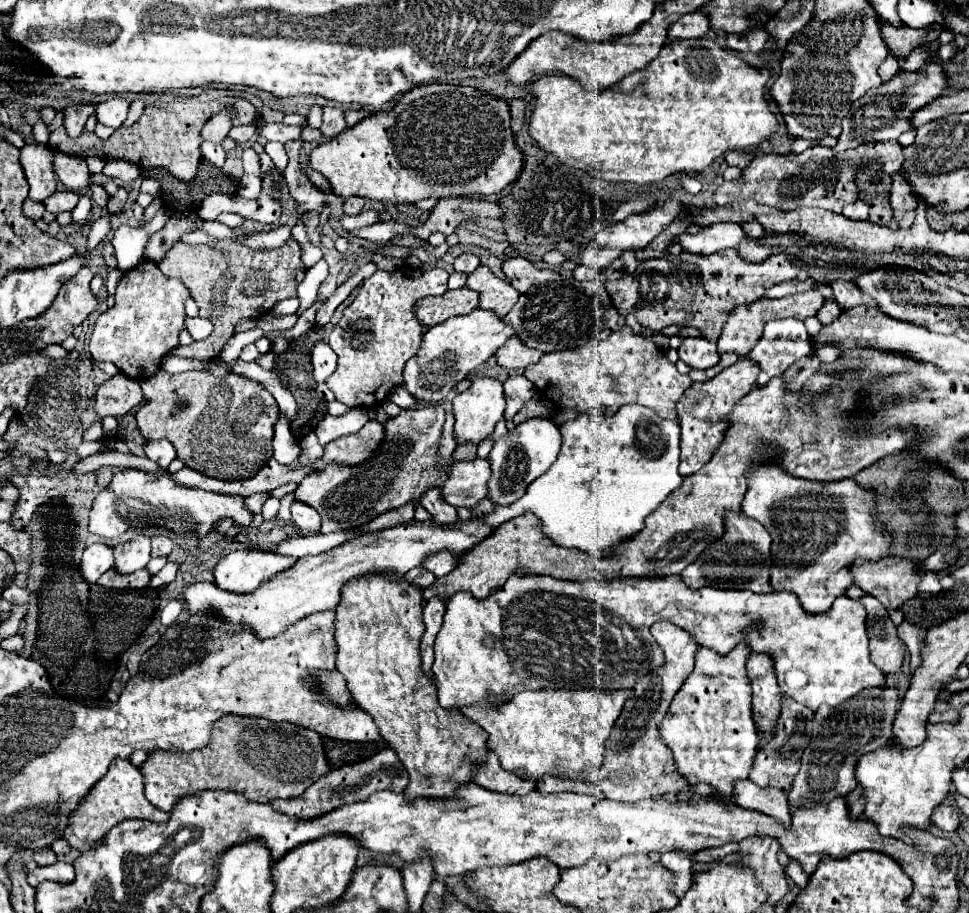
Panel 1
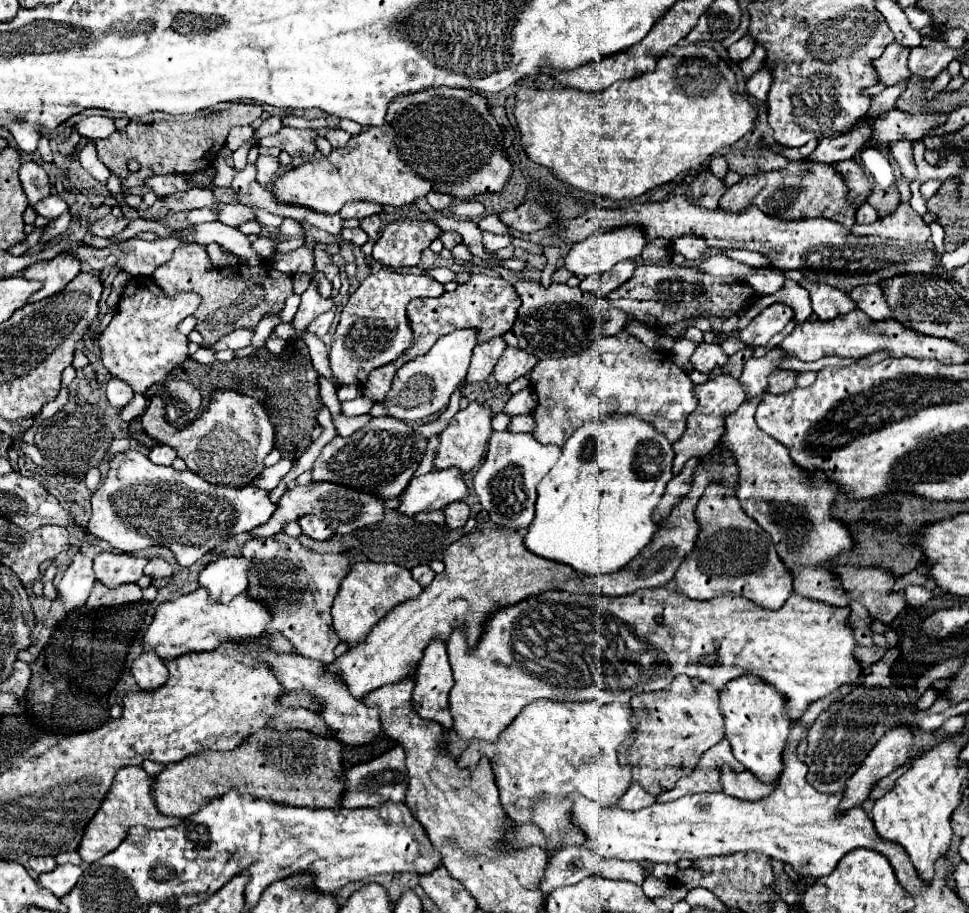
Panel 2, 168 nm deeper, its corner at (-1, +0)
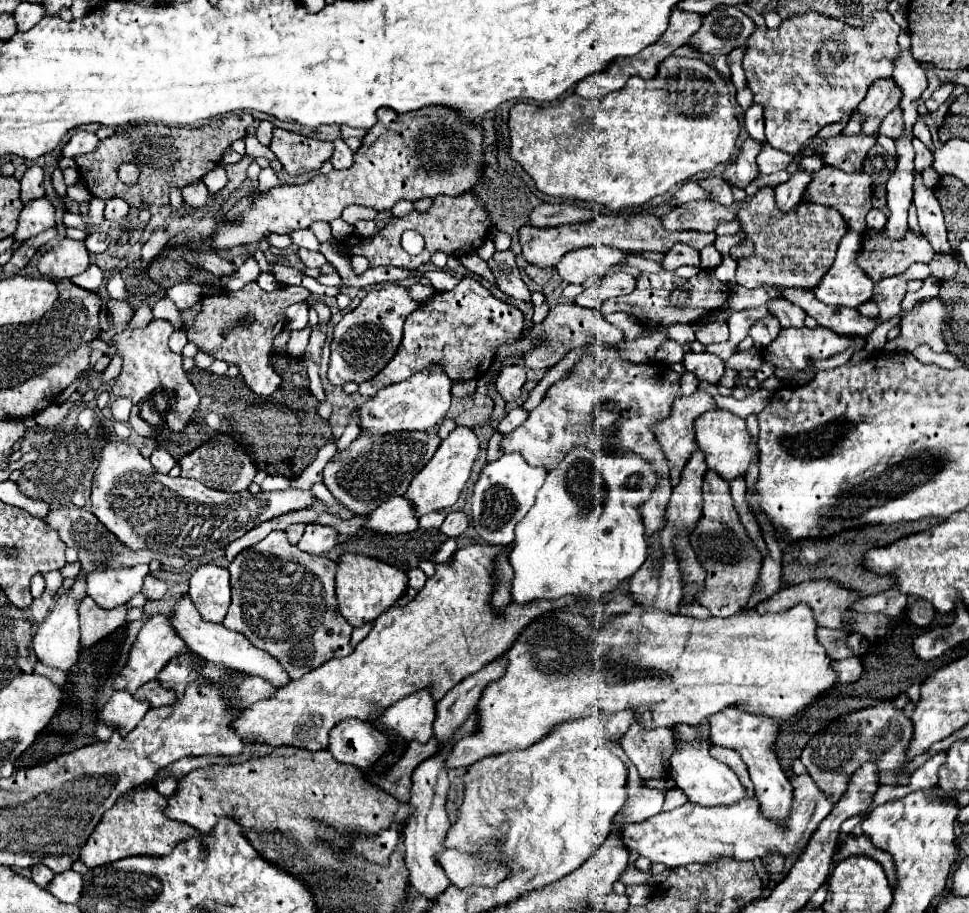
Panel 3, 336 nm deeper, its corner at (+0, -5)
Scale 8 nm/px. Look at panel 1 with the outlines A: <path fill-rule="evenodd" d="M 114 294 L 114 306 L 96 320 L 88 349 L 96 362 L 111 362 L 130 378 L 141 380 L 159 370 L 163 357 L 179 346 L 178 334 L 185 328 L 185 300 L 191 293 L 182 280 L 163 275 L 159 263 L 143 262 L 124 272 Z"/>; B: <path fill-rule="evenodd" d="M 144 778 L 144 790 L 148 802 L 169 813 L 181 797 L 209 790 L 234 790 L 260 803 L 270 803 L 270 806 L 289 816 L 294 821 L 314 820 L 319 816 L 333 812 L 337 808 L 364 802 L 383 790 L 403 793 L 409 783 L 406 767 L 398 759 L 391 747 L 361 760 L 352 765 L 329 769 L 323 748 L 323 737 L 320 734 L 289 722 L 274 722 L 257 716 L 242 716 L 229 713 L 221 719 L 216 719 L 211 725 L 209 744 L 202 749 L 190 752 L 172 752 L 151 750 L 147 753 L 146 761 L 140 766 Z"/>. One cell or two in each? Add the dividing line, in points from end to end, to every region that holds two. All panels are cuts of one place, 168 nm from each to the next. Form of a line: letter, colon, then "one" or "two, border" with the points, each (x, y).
A: one
B: two, border (329, 770), (318, 777), (299, 795), (289, 798), (274, 798), (270, 802)

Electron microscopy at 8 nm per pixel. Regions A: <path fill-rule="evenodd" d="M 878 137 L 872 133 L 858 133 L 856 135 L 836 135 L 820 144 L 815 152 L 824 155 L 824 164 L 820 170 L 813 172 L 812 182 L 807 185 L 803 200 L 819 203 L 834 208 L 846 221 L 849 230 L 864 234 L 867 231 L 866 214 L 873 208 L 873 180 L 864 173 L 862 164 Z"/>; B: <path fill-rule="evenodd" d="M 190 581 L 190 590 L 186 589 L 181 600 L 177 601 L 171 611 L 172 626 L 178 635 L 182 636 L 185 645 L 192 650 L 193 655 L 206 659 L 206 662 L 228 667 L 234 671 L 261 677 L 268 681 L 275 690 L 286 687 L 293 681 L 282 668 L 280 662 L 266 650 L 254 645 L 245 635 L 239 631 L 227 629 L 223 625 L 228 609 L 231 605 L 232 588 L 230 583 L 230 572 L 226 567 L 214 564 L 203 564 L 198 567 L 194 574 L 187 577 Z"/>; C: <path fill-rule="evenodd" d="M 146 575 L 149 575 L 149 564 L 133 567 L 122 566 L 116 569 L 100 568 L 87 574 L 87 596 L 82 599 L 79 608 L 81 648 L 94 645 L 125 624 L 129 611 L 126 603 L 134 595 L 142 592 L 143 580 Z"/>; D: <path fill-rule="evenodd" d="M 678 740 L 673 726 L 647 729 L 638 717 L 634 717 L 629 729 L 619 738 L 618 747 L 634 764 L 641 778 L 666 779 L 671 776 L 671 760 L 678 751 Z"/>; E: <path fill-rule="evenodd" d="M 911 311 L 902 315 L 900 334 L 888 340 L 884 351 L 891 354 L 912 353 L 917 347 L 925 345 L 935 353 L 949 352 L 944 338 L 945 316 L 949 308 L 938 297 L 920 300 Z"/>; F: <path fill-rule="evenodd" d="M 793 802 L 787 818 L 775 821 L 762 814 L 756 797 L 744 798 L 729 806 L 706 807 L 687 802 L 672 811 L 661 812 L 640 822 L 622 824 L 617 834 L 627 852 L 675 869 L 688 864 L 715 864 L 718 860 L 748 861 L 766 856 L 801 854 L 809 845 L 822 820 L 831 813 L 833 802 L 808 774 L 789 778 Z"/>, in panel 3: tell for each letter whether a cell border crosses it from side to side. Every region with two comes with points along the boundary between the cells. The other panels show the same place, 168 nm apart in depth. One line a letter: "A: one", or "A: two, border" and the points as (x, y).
A: two, border (825, 164), (852, 171), (854, 169), (861, 170)
B: two, border (185, 593), (189, 596), (193, 607), (204, 620), (222, 624)
C: two, border (87, 596), (104, 608), (125, 604)
D: one
E: one
F: one

